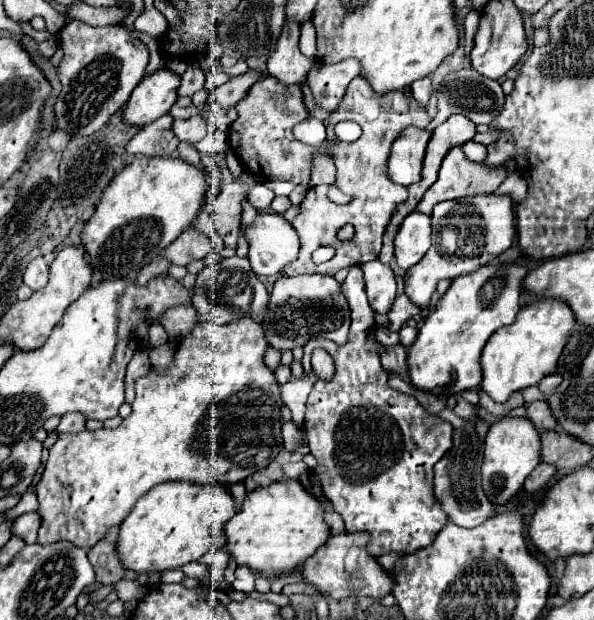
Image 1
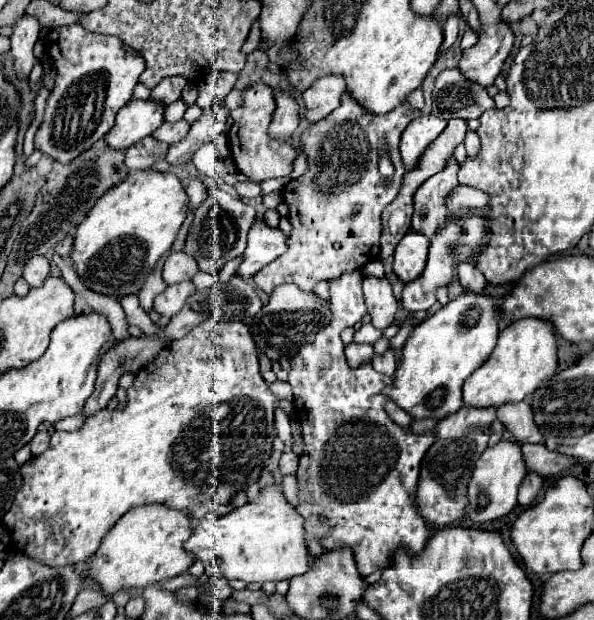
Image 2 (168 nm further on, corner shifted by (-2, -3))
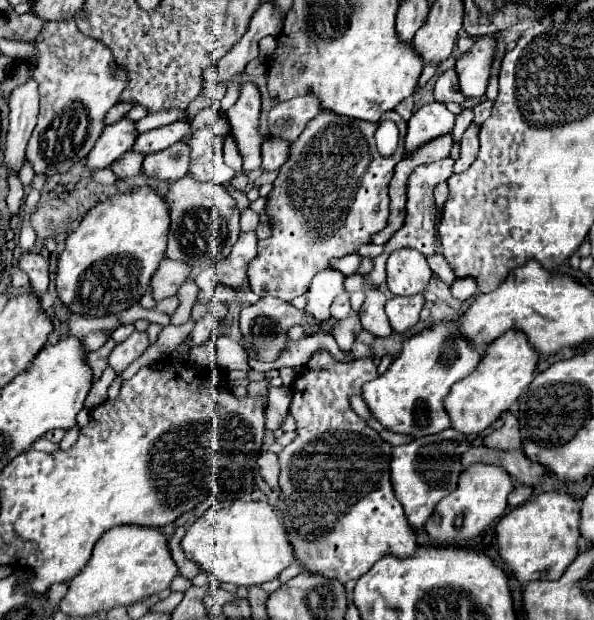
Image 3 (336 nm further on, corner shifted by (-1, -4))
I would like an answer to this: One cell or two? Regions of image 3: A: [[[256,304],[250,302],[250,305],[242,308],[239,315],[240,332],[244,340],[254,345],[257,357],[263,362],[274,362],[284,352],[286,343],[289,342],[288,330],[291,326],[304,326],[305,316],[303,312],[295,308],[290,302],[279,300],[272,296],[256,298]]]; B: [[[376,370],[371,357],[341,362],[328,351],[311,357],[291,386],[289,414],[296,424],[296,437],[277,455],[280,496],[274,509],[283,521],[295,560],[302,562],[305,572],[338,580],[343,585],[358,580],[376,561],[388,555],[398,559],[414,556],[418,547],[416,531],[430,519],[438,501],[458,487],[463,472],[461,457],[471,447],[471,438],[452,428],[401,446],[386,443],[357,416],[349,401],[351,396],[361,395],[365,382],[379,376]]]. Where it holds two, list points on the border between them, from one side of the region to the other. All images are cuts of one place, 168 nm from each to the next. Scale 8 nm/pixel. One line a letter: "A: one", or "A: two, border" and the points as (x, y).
A: one
B: two, border (393, 447), (388, 468), (391, 488), (402, 506), (407, 523), (415, 532)

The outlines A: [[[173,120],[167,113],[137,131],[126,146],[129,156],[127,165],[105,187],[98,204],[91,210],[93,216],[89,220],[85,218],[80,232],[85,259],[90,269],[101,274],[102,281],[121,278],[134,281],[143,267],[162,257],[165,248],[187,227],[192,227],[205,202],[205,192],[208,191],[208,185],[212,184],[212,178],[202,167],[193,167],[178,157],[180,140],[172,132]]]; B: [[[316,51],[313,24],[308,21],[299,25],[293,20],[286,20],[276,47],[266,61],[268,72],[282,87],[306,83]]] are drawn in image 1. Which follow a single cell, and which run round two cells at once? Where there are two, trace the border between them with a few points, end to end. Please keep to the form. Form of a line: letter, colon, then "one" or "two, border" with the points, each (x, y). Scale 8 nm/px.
A: two, border (177, 157), (139, 155), (129, 158)
B: two, border (300, 25), (299, 49), (314, 60)

